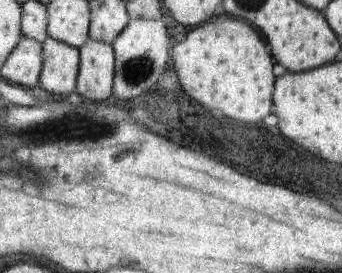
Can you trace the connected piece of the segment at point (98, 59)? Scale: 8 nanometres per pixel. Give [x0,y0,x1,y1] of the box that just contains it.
[77,39,116,102]

